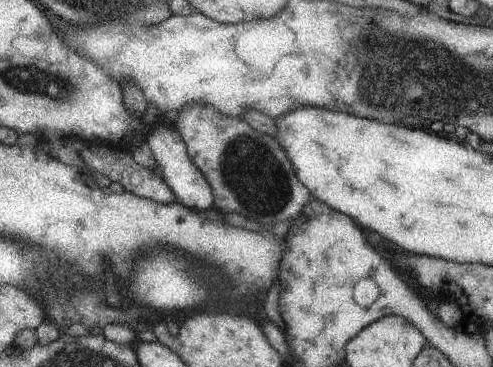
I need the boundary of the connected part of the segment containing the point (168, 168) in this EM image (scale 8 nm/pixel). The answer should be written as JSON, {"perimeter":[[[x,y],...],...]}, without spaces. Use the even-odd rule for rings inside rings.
{"perimeter":[[[158,126],[150,134],[150,138],[146,138],[146,144],[153,154],[159,173],[161,173],[168,188],[174,193],[175,201],[186,206],[186,208],[206,210],[206,208],[213,207],[211,186],[208,184],[207,178],[196,168],[188,156],[187,146],[182,142],[183,137],[178,136],[178,133],[174,128]]]}

